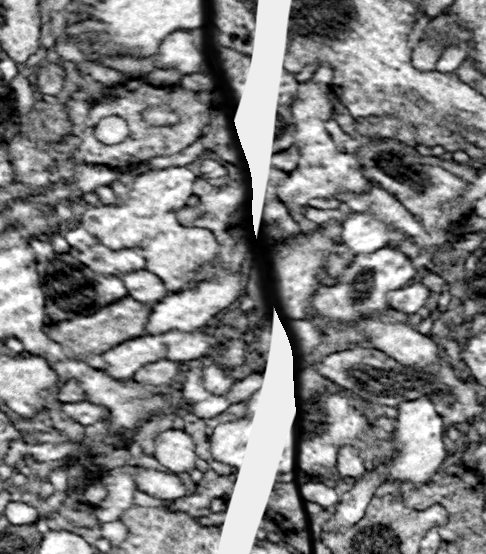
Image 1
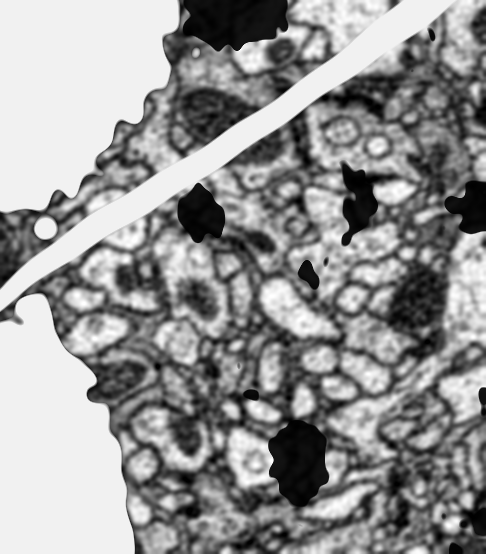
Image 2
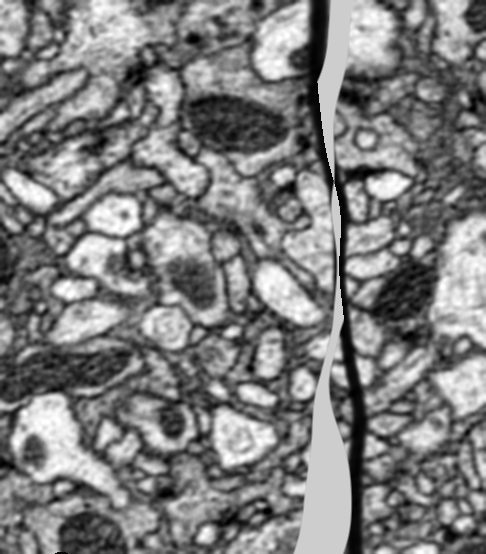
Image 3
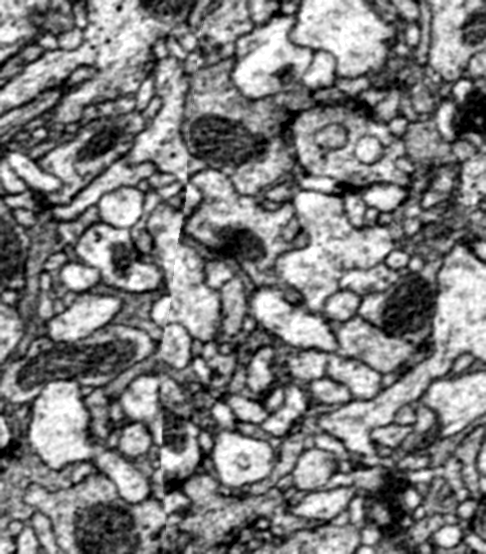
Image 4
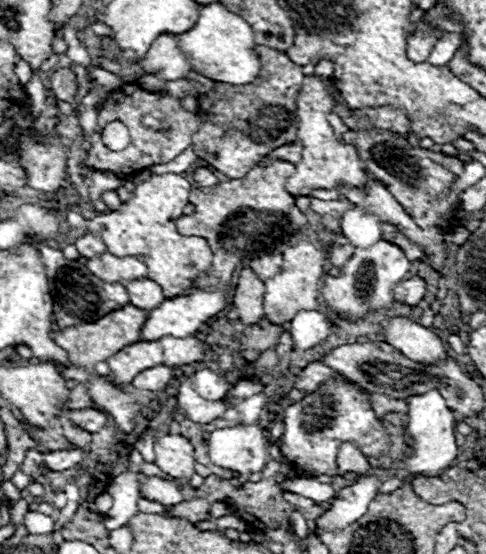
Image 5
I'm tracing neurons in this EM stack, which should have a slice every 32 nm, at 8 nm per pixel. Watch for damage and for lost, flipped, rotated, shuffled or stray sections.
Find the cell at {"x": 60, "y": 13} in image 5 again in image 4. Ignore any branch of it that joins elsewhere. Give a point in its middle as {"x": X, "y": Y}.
{"x": 408, "y": 10}

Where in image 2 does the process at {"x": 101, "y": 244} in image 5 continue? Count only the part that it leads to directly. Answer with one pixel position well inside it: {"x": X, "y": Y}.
{"x": 406, "y": 253}

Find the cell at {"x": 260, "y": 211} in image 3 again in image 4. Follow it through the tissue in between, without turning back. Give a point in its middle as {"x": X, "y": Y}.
{"x": 234, "y": 224}

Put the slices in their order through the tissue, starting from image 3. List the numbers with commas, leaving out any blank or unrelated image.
3, 2, 4, 1, 5

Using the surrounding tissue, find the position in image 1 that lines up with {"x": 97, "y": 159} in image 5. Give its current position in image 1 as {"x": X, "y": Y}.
{"x": 89, "y": 153}

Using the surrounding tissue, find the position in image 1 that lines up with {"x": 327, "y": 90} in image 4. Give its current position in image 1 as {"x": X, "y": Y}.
{"x": 168, "y": 70}

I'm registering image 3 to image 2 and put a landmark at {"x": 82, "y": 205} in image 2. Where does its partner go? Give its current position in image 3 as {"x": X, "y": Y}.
{"x": 86, "y": 214}

